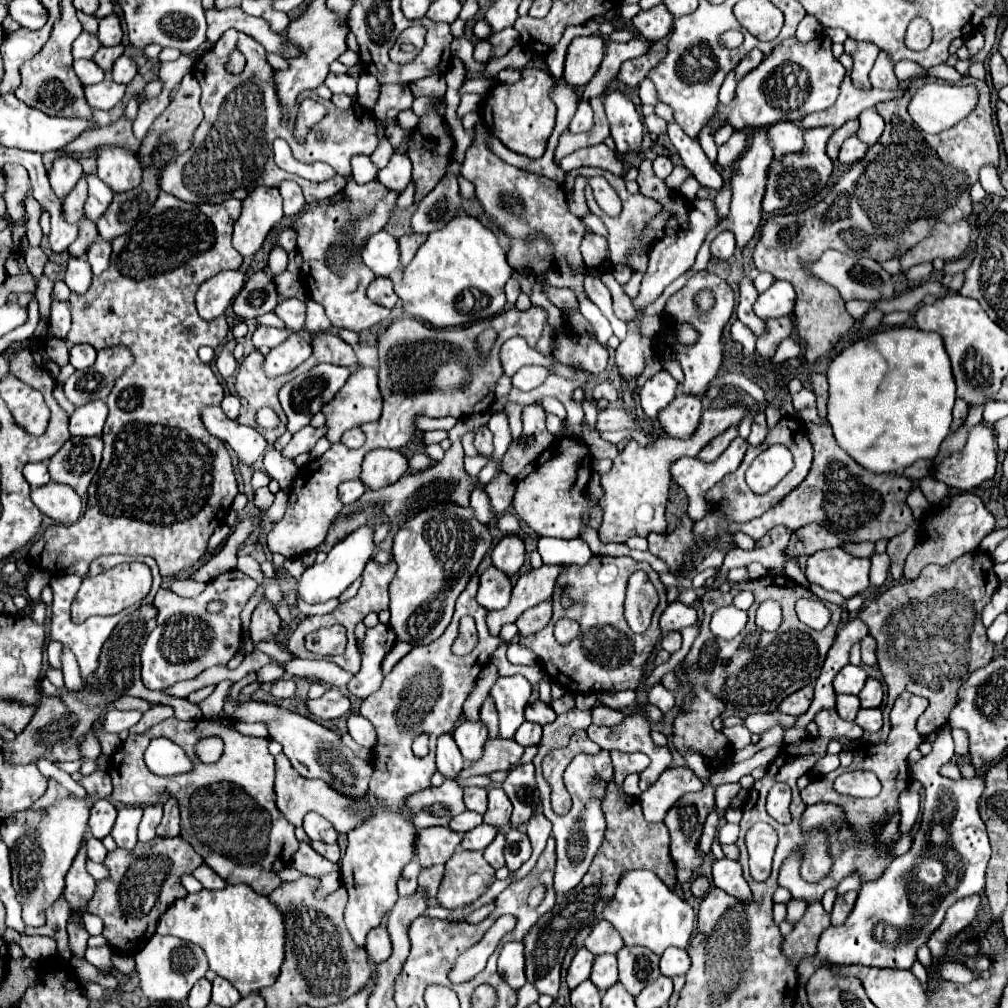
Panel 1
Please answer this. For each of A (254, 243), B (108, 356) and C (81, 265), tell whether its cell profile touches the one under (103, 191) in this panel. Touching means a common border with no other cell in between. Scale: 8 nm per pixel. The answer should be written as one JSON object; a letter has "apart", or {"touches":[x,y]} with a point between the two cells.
{"A":"apart","B":"apart","C":"apart"}

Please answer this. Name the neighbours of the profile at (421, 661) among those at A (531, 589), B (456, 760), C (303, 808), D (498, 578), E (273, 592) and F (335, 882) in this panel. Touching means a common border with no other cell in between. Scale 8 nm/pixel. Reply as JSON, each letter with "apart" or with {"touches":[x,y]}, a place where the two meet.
{"A":{"touches":[488,627]},"B":{"touches":[436,749]},"C":{"touches":[357,827]},"D":{"touches":[475,596]},"E":"apart","F":{"touches":[340,876]}}

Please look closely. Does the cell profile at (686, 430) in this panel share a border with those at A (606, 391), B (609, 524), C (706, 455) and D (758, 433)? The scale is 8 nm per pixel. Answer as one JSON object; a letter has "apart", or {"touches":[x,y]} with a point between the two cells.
{"A":"apart","B":{"touches":[692,435]},"C":"apart","D":"apart"}

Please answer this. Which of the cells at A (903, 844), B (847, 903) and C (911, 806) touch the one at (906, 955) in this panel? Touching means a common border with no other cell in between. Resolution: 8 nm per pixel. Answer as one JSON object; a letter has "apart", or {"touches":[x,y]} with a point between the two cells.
{"A":{"touches":[909,848]},"B":{"touches":[852,910]},"C":{"touches":[921,805]}}

